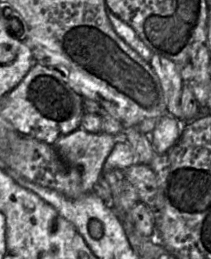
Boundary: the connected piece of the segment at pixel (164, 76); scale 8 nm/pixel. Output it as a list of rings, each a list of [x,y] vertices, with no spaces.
[[[152,55],[150,65],[159,78],[167,106],[167,114],[184,123],[184,116],[180,107],[180,97],[184,82],[176,65],[166,57]]]

